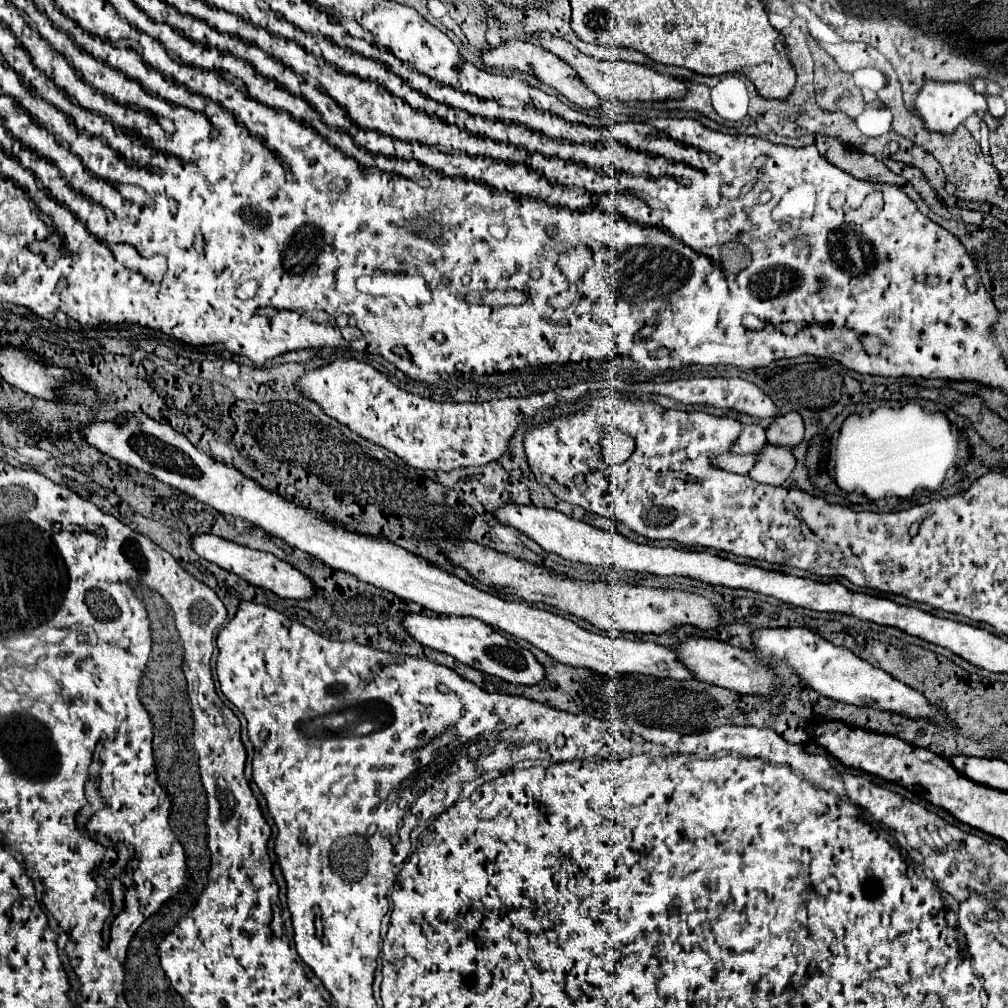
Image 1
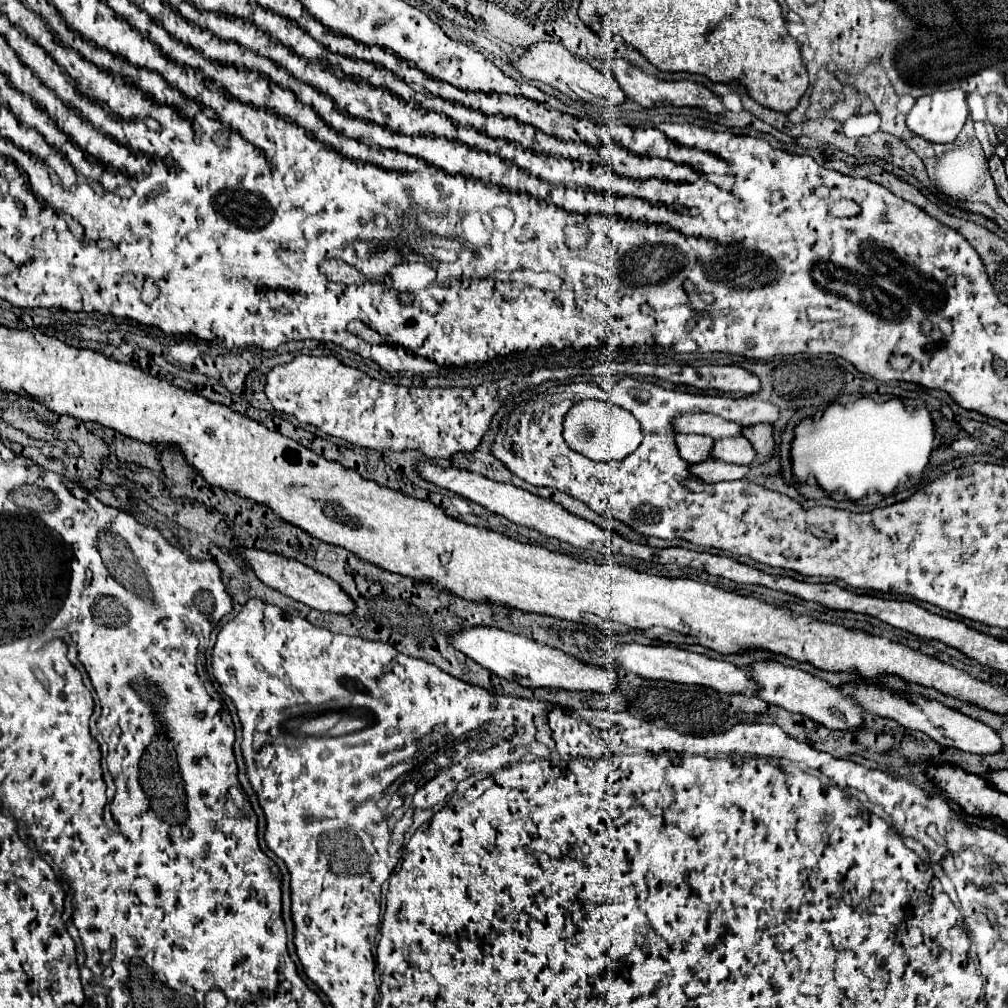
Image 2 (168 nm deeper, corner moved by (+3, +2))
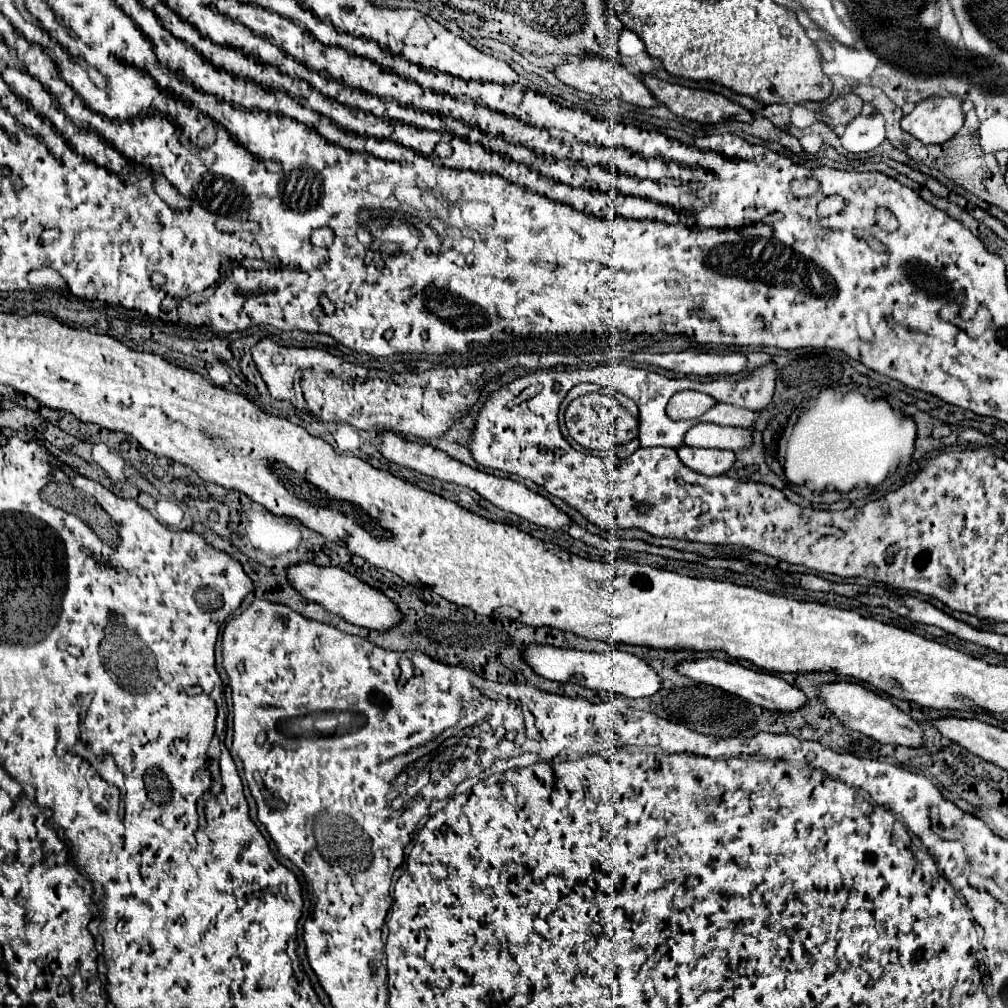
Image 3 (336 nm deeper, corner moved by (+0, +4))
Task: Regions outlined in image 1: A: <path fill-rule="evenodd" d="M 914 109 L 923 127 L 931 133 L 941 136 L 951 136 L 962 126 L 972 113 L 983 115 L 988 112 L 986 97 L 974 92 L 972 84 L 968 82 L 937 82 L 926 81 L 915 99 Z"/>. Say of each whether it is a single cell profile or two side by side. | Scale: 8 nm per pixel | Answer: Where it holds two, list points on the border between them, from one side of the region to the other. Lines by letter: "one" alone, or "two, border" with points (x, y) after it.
A: one

